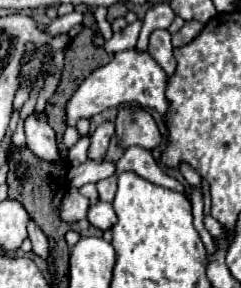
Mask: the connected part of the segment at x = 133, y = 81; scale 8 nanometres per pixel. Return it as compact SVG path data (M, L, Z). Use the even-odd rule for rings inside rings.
M125 50L121 54L115 54L107 66L91 72L91 76L87 76L85 82L75 90L75 94L69 98L65 106L65 124L75 126L77 120L81 118L93 118L95 114L125 102L149 106L157 110L161 116L165 116L169 108L165 88L167 88L167 74L161 70L161 66L157 66L157 62L153 62L153 58L149 58L147 52Z

